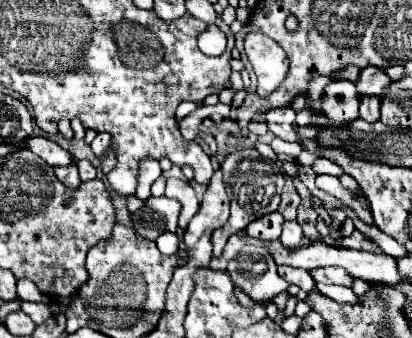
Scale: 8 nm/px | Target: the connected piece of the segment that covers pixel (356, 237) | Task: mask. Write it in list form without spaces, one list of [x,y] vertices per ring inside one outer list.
[[[355,229],[350,236],[341,237],[338,239],[335,239],[333,237],[323,237],[323,241],[325,241],[325,244],[328,245],[338,244],[351,249],[371,251],[375,254],[383,253],[383,251],[374,241],[366,237],[357,229]]]

